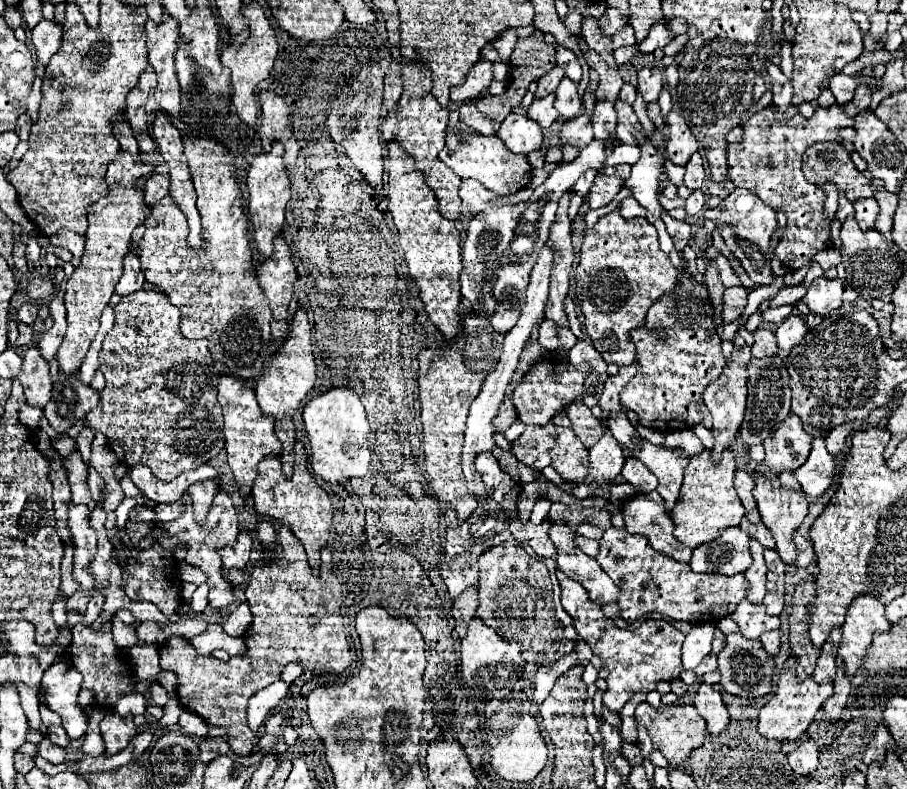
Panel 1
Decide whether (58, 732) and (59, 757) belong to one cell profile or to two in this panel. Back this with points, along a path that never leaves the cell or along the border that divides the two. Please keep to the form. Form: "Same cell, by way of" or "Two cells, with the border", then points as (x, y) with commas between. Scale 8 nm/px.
Two cells, with the border (47, 734), (48, 737), (55, 744), (58, 744), (60, 747), (66, 749)

